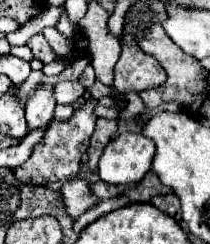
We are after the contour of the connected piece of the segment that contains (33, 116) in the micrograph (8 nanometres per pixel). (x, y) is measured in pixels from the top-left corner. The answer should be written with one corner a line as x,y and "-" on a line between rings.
46,77
38,91
32,95
30,103
26,105
26,121
30,131
46,127
52,121
56,107
56,101
52,97
52,83
56,83
56,79
60,77

